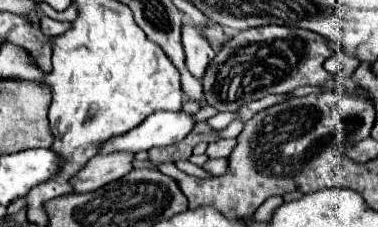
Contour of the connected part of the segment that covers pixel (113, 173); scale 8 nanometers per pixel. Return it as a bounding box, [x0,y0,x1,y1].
[69,153,133,193]

